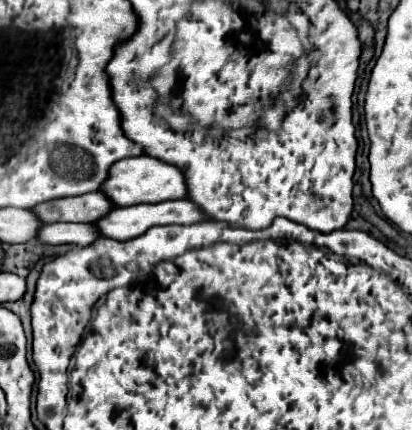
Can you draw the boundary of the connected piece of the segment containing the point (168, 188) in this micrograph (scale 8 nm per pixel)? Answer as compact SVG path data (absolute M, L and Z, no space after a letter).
M141 155L141 157L129 157L113 163L105 183L101 183L101 193L109 195L115 207L127 207L139 203L161 203L169 199L185 199L187 187L185 187L183 173L175 165Z

